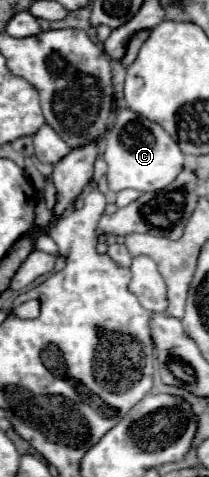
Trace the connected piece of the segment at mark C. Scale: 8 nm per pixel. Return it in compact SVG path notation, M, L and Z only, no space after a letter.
M130 109L118 111L112 131L104 137L104 159L108 163L108 187L116 193L122 189L136 189L140 193L160 191L172 183L184 167L184 153L164 127Z

